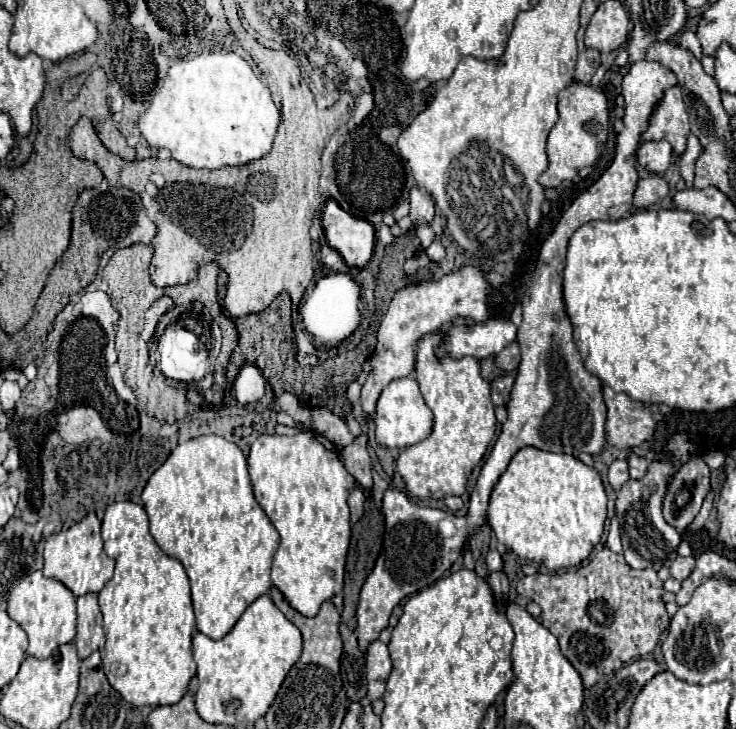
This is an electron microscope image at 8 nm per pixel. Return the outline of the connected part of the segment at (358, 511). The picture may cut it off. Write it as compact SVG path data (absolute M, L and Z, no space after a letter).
M358 488L352 490L352 494L348 498L348 506L350 506L350 514L352 514L350 522L356 524L364 514L364 494L362 494L362 490L358 490Z

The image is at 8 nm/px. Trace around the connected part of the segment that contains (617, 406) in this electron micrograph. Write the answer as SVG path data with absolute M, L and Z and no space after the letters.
M606 384L602 386L602 398L608 408L606 442L610 446L624 450L652 440L656 422L648 406L630 400L626 394L616 394Z

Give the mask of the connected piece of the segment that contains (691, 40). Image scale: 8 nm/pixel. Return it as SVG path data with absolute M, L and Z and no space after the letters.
M684 30L684 32L682 32L680 46L682 46L684 50L690 50L690 52L694 54L694 58L696 58L696 60L700 60L700 58L704 56L704 54L702 54L702 48L700 48L700 42L696 40L696 34L694 34L694 32L690 32L690 30Z

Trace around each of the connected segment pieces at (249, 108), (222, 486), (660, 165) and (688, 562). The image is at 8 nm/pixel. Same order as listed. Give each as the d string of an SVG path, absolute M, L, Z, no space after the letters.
M226 19L226 38L212 38L210 42L210 48L206 48L204 52L212 52L212 54L192 54L188 52L194 58L186 58L186 60L178 60L174 62L170 68L168 68L168 74L164 78L164 86L160 88L160 92L151 97L151 102L134 100L133 96L126 95L123 99L122 97L122 107L109 107L110 113L112 114L112 121L119 132L126 138L127 144L130 148L134 148L136 152L135 160L146 160L146 158L158 158L158 160L178 160L180 164L184 166L190 166L190 168L208 168L208 170L214 170L214 168L222 168L222 166L242 166L242 164L248 164L256 158L262 158L264 154L270 152L272 148L272 140L274 140L274 132L276 132L276 126L280 122L280 110L274 106L272 102L272 96L270 96L270 90L268 86L262 82L261 76L257 76L252 68L252 58L251 56L241 47L238 41L235 39L232 30Z
M200 436L182 442L150 476L142 492L142 502L148 512L150 534L154 536L156 544L164 554L176 558L186 568L192 586L196 630L212 640L222 640L244 610L272 586L270 568L280 542L276 528L254 500L246 470L246 456L234 442L228 442L222 436Z
M666 140L642 142L638 148L638 162L654 174L662 174L672 164L672 146Z
M676 556L674 558L674 562L670 564L670 574L676 578L676 580L684 580L684 578L688 578L690 576L690 572L692 572L692 568L694 568L694 558L690 556L690 558L682 558L682 556Z

